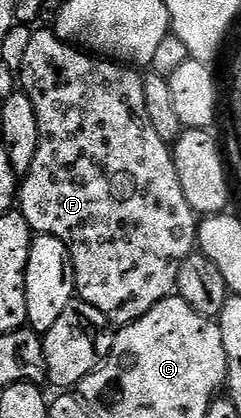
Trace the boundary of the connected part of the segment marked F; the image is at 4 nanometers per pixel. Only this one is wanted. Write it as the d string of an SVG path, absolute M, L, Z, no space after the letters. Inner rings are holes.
M51 27L33 31L30 47L22 57L22 66L18 69L19 87L34 102L34 114L38 114L38 130L40 131L40 149L34 154L34 166L19 181L18 211L26 218L33 233L41 236L54 236L66 242L72 255L72 265L76 275L76 296L85 300L94 310L102 310L113 326L133 324L142 314L146 314L158 302L176 291L178 270L187 256L191 256L198 244L198 214L186 202L186 194L182 190L182 182L178 178L176 163L172 157L172 148L158 138L158 130L154 130L154 122L148 117L146 94L144 93L144 76L135 67L125 66L107 58L97 58L69 41L61 40Z

